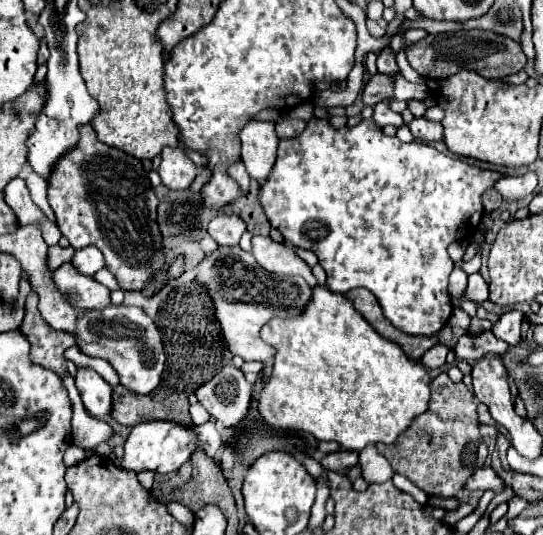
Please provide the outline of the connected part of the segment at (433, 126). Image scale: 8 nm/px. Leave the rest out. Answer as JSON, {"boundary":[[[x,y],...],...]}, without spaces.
{"boundary":[[[425,117],[413,119],[409,123],[409,129],[417,141],[441,141],[443,139],[443,127],[437,121],[429,121]]]}

